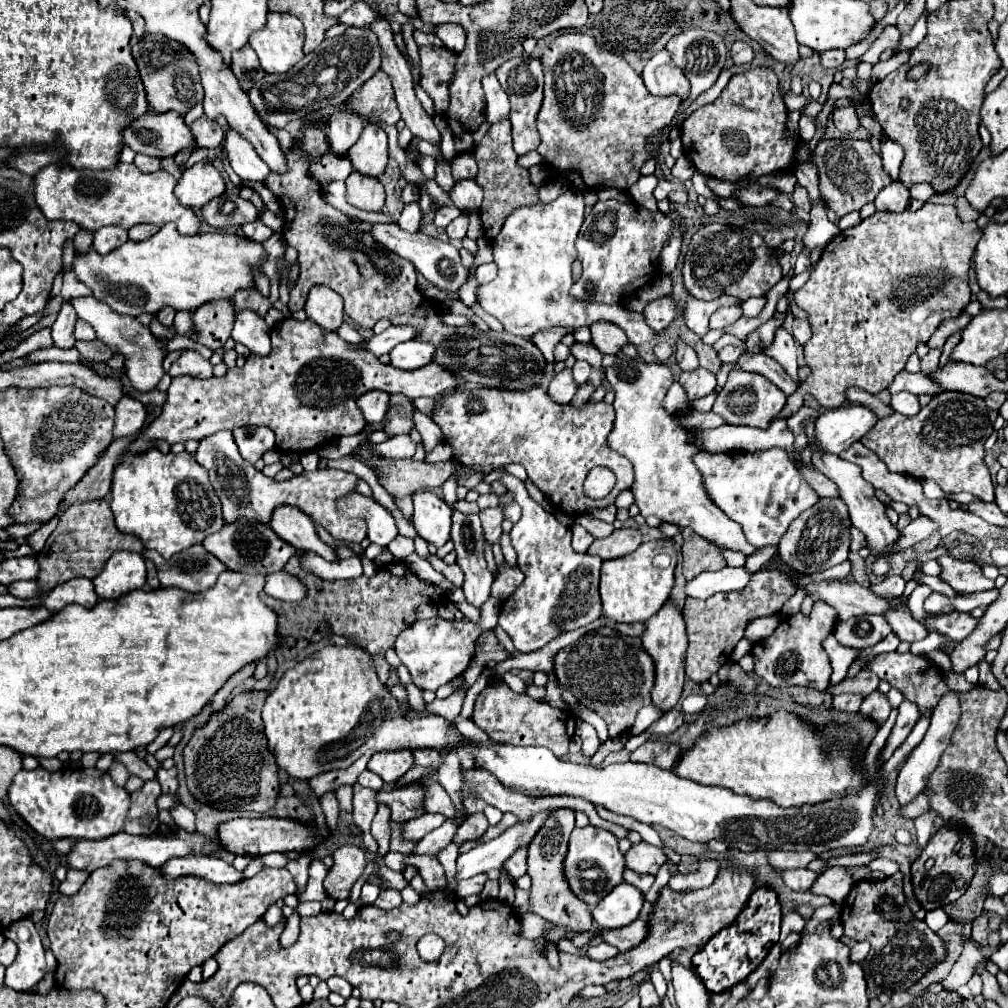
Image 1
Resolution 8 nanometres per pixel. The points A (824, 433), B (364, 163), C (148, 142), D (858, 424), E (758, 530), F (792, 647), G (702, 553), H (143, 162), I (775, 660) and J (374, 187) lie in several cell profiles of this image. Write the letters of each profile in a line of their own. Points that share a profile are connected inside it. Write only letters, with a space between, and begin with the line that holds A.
A D
B
C
E
F I
G
H
J

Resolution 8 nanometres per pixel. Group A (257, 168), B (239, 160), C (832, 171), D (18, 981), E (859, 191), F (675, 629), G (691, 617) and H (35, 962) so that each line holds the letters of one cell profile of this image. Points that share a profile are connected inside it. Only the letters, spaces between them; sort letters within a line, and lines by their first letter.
A B
C E
D H
F
G

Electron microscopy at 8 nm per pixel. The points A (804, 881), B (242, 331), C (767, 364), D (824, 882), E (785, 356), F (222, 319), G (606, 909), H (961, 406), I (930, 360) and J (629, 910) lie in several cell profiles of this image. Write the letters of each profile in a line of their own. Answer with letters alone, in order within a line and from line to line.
A
B
C
D
E
F
G J
H
I

